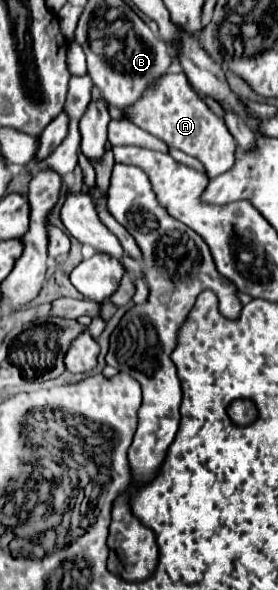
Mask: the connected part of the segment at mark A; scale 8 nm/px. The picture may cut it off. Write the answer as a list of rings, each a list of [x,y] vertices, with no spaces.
[[[174,61],[170,65],[170,71],[156,83],[156,87],[146,91],[138,103],[126,109],[126,113],[130,121],[134,121],[140,129],[152,133],[154,137],[162,139],[168,147],[180,149],[186,155],[202,161],[209,178],[226,173],[236,163],[237,143],[224,125],[224,121],[218,119],[206,107],[206,103],[192,91],[178,61]]]

